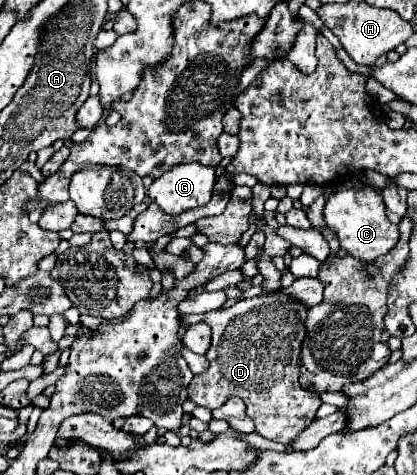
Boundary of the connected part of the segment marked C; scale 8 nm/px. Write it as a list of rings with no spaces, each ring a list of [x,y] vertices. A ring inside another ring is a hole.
[[[373,187],[335,191],[323,207],[323,219],[327,227],[333,229],[335,235],[339,237],[339,243],[343,249],[349,255],[367,263],[385,255],[389,249],[395,247],[399,239],[399,229],[387,219],[383,197]]]

